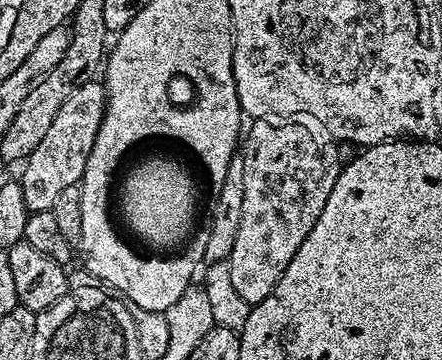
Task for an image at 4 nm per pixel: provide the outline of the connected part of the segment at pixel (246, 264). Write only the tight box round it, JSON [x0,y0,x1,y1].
[227,114,342,307]

